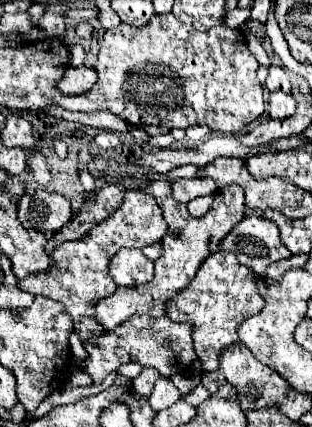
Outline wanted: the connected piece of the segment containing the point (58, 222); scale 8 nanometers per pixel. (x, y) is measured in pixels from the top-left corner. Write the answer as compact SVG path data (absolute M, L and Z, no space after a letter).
M45 190L37 194L23 194L19 200L19 220L25 228L39 230L43 234L55 234L73 218L69 200L61 194L49 194Z

